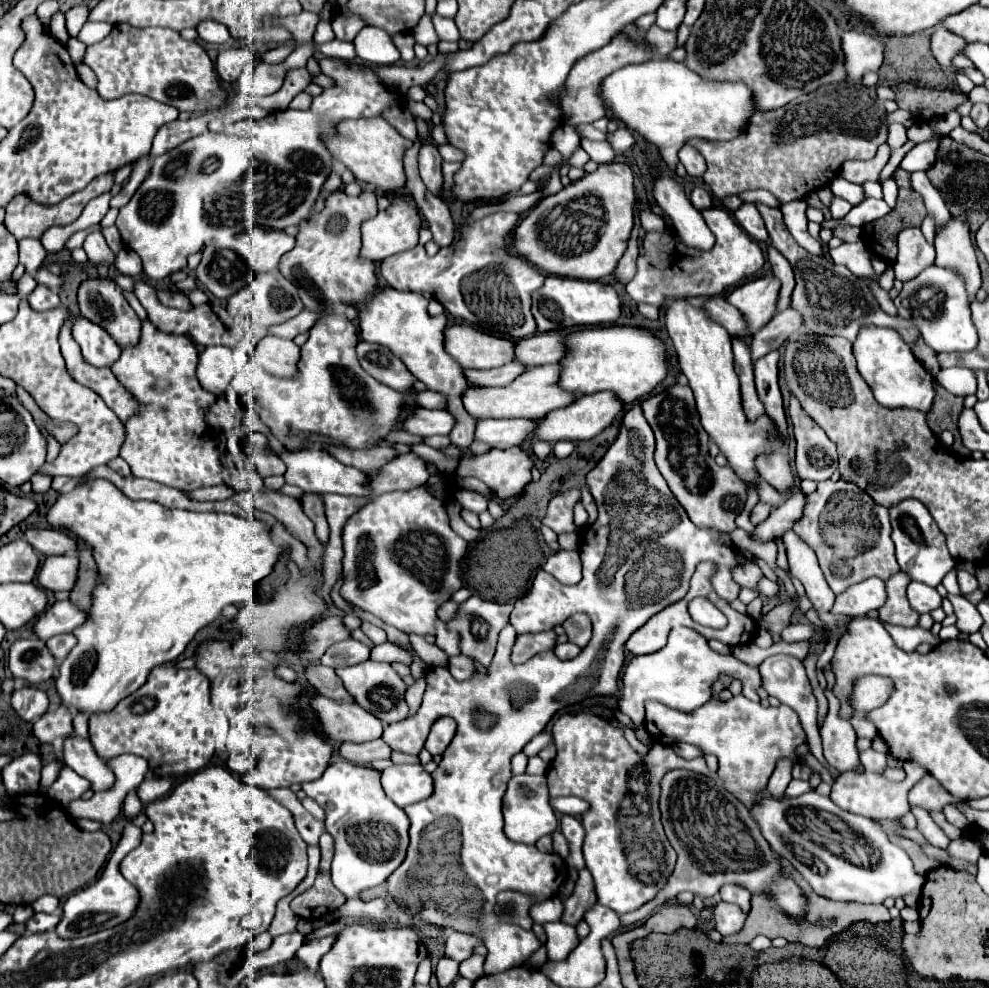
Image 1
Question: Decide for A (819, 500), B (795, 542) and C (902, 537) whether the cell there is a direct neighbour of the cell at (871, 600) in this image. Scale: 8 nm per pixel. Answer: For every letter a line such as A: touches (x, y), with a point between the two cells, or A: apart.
A: touches (860, 582)
B: touches (832, 613)
C: apart

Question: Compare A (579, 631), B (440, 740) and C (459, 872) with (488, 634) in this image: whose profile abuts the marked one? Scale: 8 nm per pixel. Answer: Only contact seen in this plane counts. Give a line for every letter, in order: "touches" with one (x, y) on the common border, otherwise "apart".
A: apart
B: apart
C: touches (499, 632)

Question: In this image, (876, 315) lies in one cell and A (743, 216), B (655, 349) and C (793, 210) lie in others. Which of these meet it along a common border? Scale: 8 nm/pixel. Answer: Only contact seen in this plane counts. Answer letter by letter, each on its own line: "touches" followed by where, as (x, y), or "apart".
A: touches (762, 219)
B: apart
C: touches (794, 238)

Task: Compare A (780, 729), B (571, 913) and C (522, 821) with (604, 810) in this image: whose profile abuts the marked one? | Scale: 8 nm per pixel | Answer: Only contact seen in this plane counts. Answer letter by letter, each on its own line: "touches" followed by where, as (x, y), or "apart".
A: touches (663, 744)
B: touches (593, 883)
C: touches (547, 785)

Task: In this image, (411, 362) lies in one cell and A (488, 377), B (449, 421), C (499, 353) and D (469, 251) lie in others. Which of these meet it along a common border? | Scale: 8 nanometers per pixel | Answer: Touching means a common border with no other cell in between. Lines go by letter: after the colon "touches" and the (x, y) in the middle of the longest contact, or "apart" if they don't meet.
A: touches (465, 377)
B: touches (455, 418)
C: touches (449, 353)
D: touches (405, 290)

